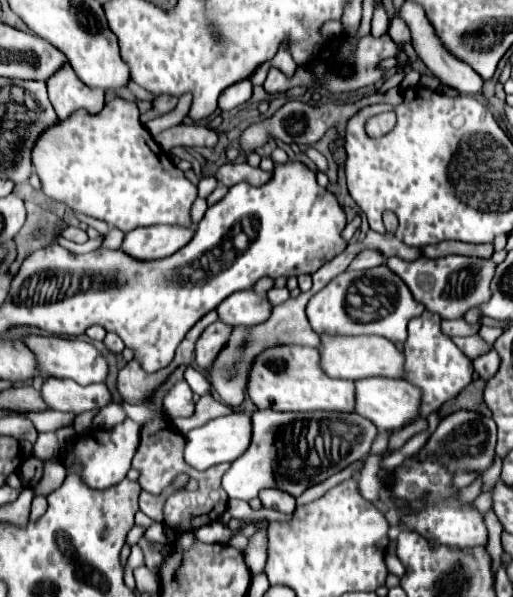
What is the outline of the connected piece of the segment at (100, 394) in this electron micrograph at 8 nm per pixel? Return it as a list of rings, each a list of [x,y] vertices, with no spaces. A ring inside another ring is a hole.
[[[47,377],[41,387],[41,399],[49,409],[69,411],[69,413],[83,413],[95,407],[105,407],[111,403],[111,395],[105,383],[93,385],[79,385],[71,379],[55,379]]]

